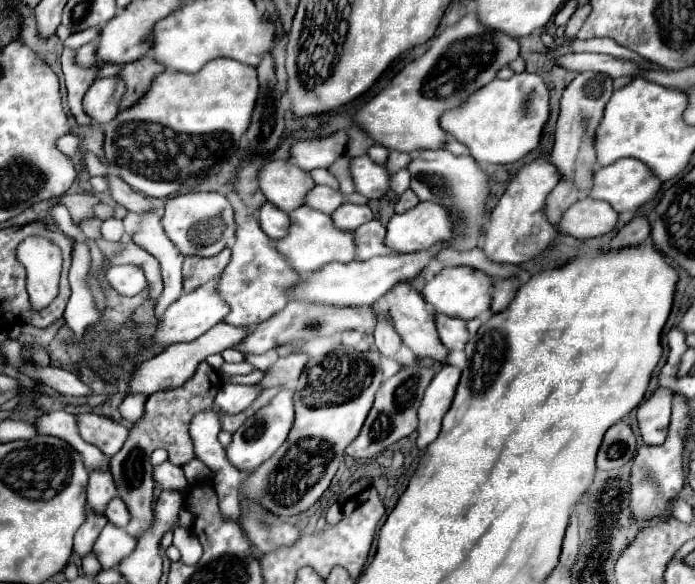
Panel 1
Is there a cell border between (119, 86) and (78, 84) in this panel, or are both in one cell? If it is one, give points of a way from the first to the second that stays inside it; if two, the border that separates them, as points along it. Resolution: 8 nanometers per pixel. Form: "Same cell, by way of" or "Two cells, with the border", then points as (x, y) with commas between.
Two cells, with the border (98, 77), (95, 79), (95, 82), (89, 87), (89, 90), (87, 91), (87, 94), (84, 96), (82, 102), (84, 110), (98, 124)

